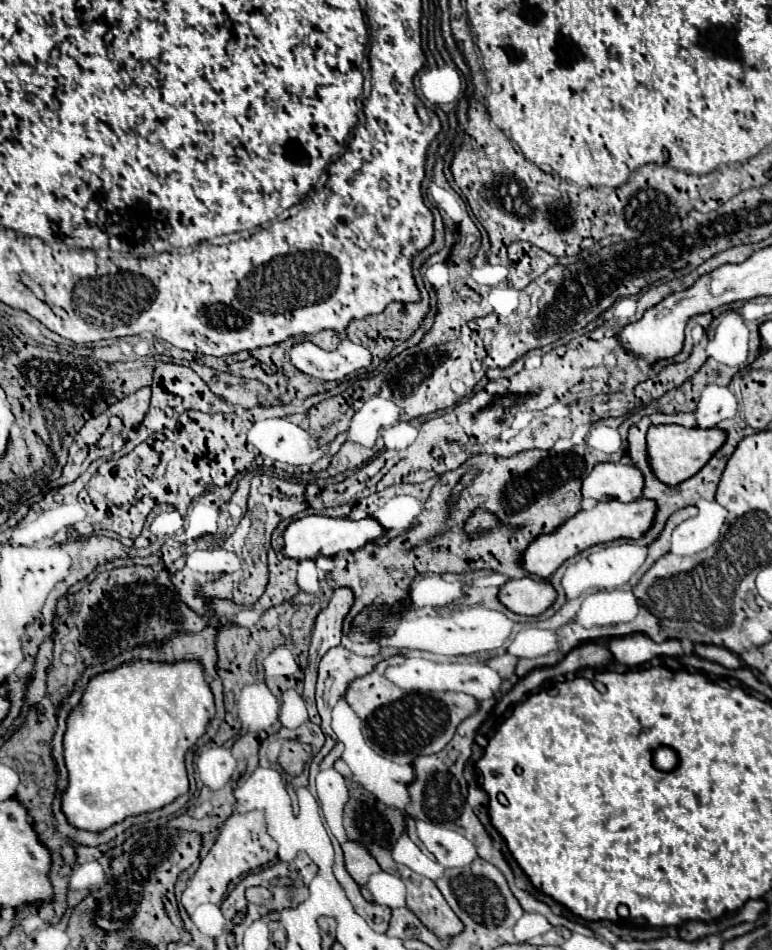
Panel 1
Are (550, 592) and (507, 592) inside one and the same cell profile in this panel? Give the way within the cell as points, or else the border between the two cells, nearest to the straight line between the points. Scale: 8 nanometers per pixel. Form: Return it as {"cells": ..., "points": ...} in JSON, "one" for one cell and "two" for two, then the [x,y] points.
{"cells":"one","points":[[528,587]]}

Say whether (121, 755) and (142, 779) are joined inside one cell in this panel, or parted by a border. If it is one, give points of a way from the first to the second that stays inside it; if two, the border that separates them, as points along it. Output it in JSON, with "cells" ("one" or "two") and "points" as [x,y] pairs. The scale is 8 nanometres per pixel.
{"cells":"one","points":[[130,765]]}

